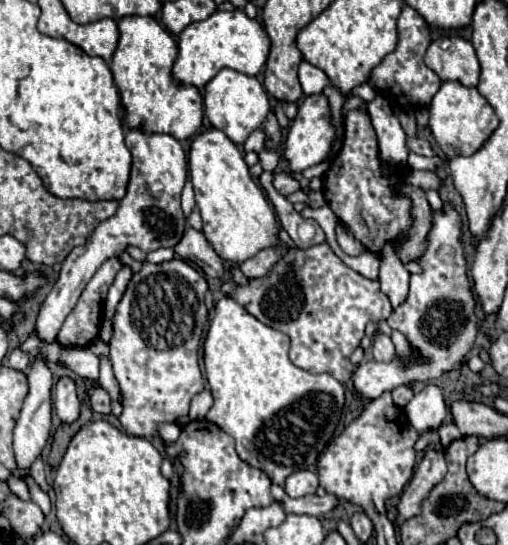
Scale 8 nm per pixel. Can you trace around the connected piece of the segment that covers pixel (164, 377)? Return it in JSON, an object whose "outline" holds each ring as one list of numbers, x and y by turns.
{"outline":[[171,259,159,265,143,263,141,271,135,273,115,309,113,335,111,335,111,365,119,381,123,395,123,413,119,417,125,433,137,437,155,437,157,425,163,421,173,423,177,417,189,413,191,399,205,389,205,379,199,369,199,343,203,327,207,323,205,307,207,281,183,259]]}

